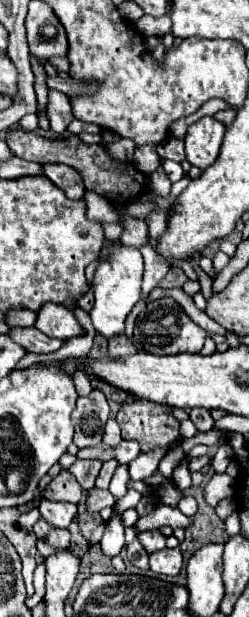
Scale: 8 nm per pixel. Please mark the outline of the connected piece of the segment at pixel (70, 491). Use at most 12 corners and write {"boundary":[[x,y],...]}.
{"boundary":[[62,470],[40,498],[52,502],[80,502],[78,480]]}

